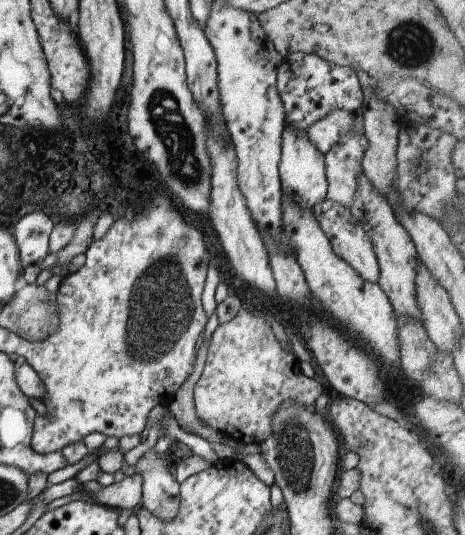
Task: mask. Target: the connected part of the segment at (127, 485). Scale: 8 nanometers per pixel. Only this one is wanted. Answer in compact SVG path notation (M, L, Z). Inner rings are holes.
M139 473L132 474L122 482L114 482L111 486L100 488L96 493L88 493L88 498L117 511L132 511L142 499L142 478Z

